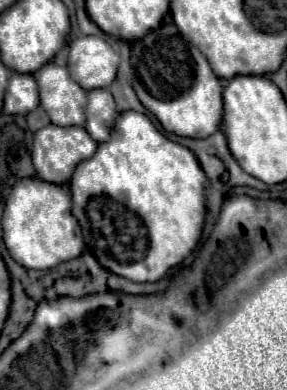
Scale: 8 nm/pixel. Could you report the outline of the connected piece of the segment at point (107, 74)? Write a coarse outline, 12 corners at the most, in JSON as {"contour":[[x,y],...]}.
{"contour":[[97,36],[71,42],[67,70],[83,90],[107,88],[119,56]]}

